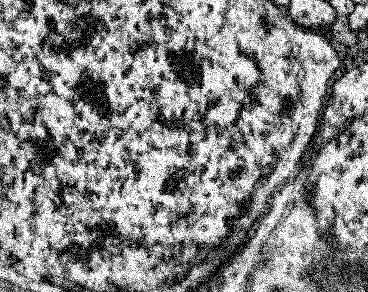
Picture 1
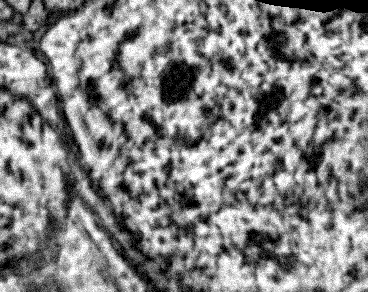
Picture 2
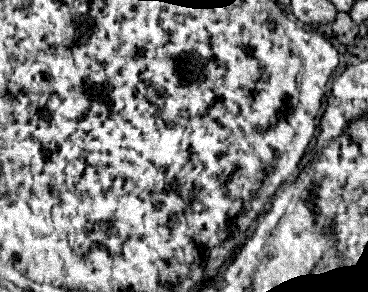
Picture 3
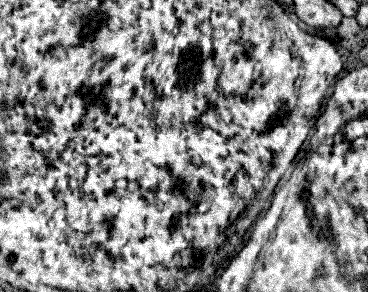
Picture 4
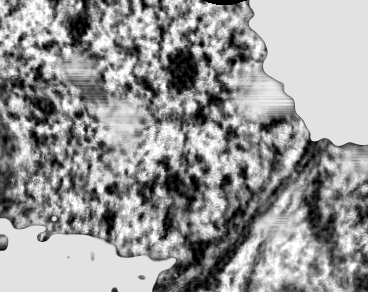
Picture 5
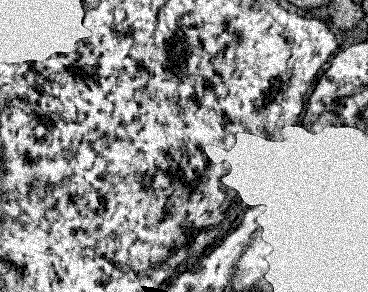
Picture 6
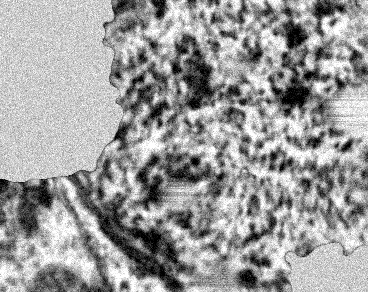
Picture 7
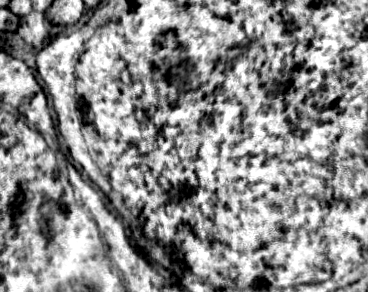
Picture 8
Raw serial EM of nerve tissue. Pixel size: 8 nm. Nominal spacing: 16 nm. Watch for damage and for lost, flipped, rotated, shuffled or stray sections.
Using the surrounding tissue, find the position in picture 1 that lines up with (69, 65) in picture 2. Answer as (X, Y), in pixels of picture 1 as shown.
(309, 82)

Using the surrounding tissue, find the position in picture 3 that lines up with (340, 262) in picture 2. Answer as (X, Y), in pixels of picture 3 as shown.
(28, 250)

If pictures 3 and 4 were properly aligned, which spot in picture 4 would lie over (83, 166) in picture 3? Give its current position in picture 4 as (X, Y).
(85, 170)

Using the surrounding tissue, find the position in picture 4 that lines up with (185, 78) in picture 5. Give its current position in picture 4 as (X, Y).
(189, 78)

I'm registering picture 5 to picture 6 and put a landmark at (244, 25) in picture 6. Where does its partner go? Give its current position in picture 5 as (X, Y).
(249, 39)

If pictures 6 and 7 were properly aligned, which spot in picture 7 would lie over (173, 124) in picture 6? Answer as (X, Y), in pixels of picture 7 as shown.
(183, 132)

